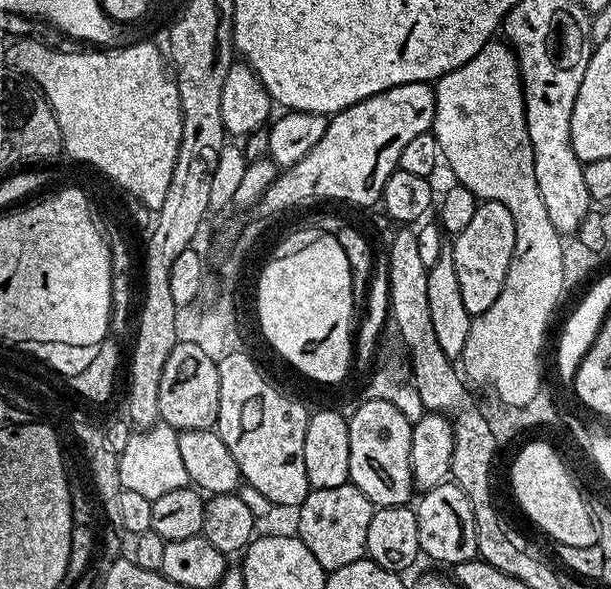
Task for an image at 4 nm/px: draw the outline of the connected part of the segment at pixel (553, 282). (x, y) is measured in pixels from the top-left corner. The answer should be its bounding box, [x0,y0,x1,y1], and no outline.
[430,39,567,405]

